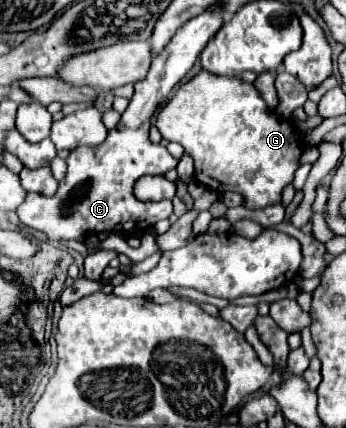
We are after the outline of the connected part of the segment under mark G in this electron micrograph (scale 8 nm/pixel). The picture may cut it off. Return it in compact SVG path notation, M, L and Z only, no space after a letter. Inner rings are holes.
M200 71L188 83L184 83L176 95L158 111L156 127L166 141L180 143L194 159L198 183L220 195L226 191L240 193L244 207L252 211L280 203L284 187L294 181L294 173L300 167L300 157L304 151L304 143L296 125L278 117L252 83L244 83L240 77L218 77L206 71Z

